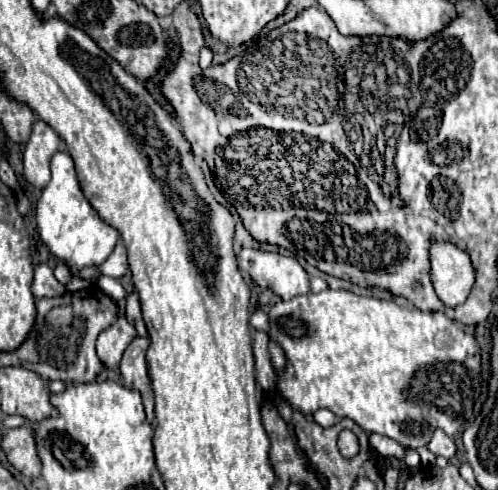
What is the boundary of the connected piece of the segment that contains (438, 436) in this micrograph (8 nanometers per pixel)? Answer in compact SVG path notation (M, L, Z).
M442 429L434 431L434 435L432 435L432 439L430 439L430 443L428 443L426 447L428 447L428 451L432 451L434 455L442 455L442 457L446 457L446 459L450 459L450 457L456 453L456 445L454 445L452 437L448 437Z

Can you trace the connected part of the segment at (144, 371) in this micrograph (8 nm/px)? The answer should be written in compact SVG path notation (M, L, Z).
M136 337L124 351L120 361L120 373L122 381L130 381L132 389L138 389L144 399L146 407L146 419L148 423L154 423L154 391L150 385L148 365L146 365L146 349L150 341L146 337Z

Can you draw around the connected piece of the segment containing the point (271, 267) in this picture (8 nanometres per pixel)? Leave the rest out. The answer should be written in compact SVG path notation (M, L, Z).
M242 249L238 267L260 287L272 289L282 299L292 299L310 291L308 273L294 256L268 253L262 249Z

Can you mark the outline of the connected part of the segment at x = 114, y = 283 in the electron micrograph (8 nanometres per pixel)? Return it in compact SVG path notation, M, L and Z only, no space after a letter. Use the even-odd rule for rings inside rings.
M101 275L98 278L97 286L116 302L127 296L127 293L120 282L111 277Z

